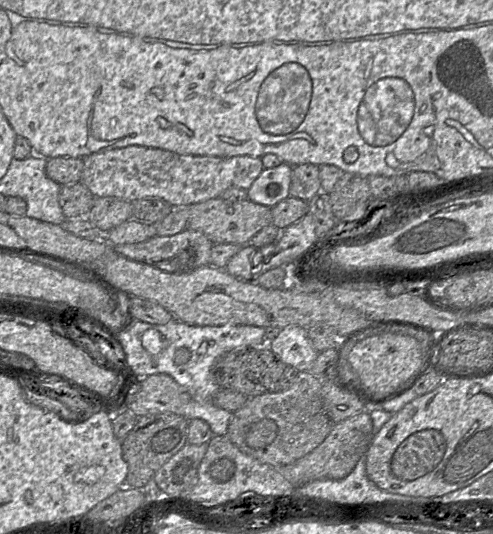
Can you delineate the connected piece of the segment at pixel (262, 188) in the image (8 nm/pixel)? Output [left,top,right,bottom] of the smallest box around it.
[247,163,293,208]

